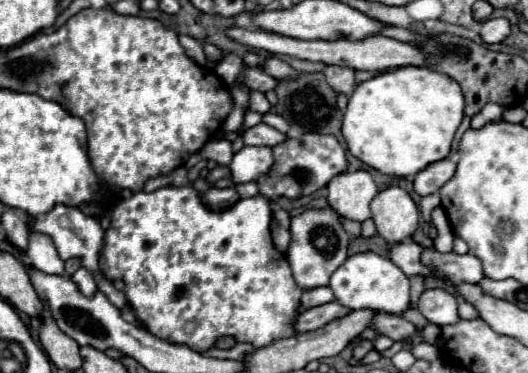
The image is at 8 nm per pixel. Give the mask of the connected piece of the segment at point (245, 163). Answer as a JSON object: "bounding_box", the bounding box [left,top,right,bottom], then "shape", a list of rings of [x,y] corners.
{"bounding_box":[231,147,273,183],"shape":[[[243,147],[233,155],[231,173],[235,183],[259,181],[261,177],[269,175],[273,169],[273,149],[271,147]]]}

